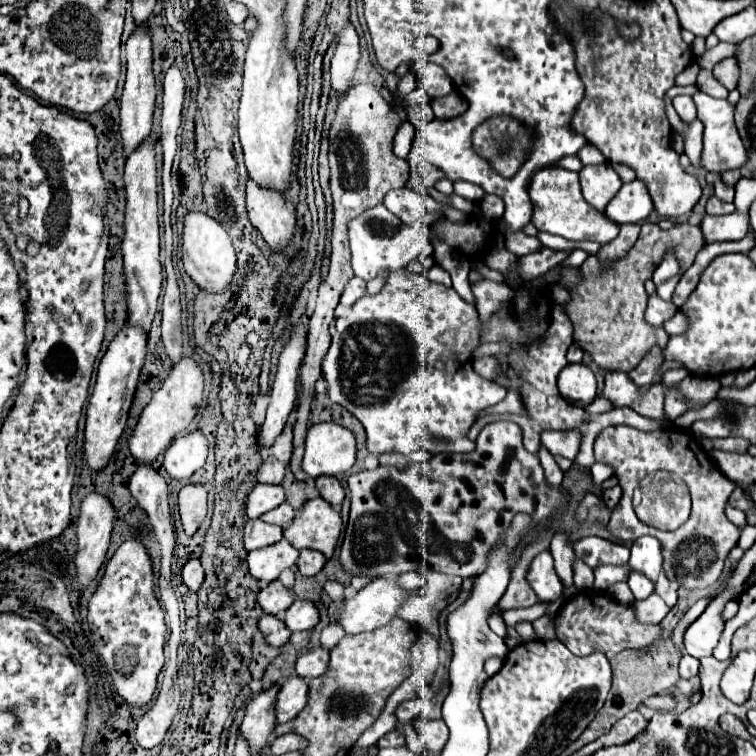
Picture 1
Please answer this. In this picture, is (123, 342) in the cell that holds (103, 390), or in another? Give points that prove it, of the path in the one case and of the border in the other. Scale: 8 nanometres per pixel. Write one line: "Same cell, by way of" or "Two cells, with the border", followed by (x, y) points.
Same cell, by way of (114, 366)

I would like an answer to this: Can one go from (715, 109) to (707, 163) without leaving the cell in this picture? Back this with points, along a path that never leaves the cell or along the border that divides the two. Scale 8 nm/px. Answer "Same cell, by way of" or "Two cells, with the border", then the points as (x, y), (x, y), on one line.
Same cell, by way of (712, 134)

